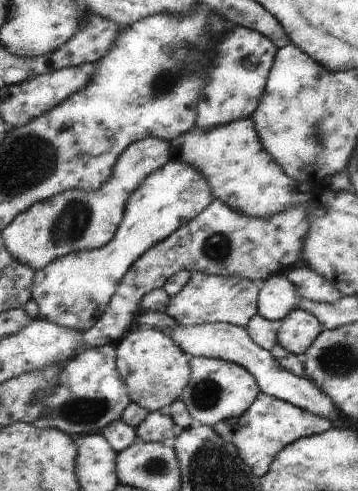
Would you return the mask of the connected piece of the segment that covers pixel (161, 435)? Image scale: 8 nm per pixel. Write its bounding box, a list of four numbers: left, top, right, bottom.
[136,411,184,442]

